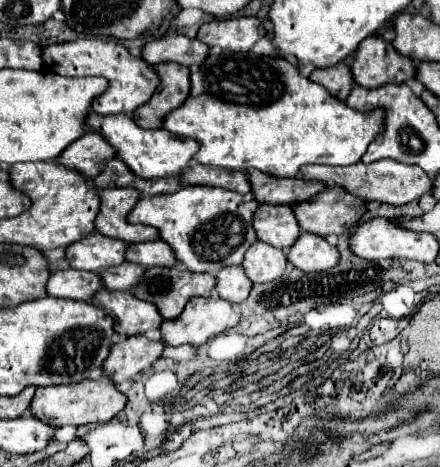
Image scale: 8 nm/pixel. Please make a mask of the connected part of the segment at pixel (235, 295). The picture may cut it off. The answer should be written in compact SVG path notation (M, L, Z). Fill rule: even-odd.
M228 266L216 274L214 288L222 300L228 300L230 304L240 304L248 298L252 282L244 276L244 270L240 266Z

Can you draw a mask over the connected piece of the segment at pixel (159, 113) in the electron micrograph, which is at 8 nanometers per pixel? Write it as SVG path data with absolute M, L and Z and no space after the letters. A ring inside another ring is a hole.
M162 62L152 66L160 78L160 84L152 98L136 110L136 120L144 120L146 124L140 124L140 128L160 128L162 118L180 108L190 92L190 70L174 64L174 62Z

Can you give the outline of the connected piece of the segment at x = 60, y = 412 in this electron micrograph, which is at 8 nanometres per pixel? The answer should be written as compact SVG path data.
M100 376L98 380L82 380L66 386L46 386L36 388L36 394L30 402L30 412L34 418L42 420L48 426L86 426L86 424L104 424L110 422L126 404L126 396L120 394L112 380Z

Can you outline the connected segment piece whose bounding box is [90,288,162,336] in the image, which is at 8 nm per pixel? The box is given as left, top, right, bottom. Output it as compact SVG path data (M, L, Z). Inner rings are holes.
M102 288L90 304L96 304L116 318L118 324L114 324L114 332L122 336L138 336L162 324L162 316L156 308L152 308L152 304L144 304L144 300L136 300L130 292L112 292Z

